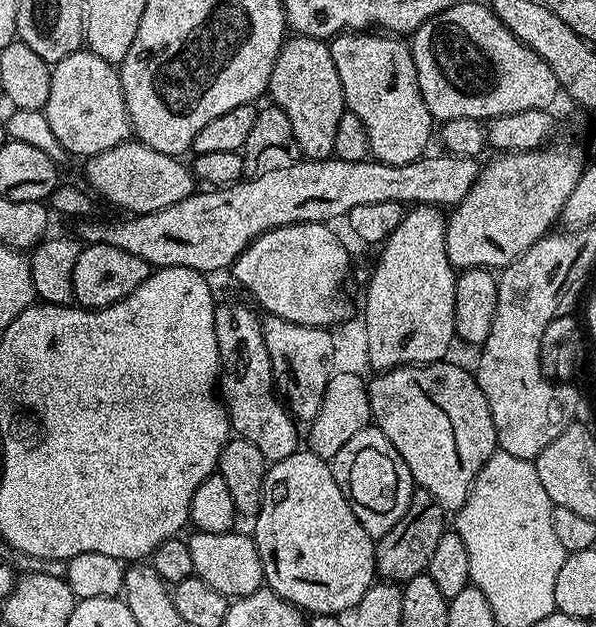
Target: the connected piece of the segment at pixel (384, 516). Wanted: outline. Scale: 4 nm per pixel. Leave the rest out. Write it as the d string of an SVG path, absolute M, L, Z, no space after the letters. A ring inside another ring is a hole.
M376 426L359 430L359 434L355 434L355 438L351 438L351 442L347 442L347 446L343 446L339 454L335 454L331 467L335 482L339 482L343 494L353 506L355 518L359 518L363 530L367 530L369 536L380 538L387 534L387 530L391 530L391 526L395 526L395 522L399 522L399 518L403 518L415 491L413 475L407 462L403 462L399 450L395 450L395 446L387 438L387 434L383 434Z

